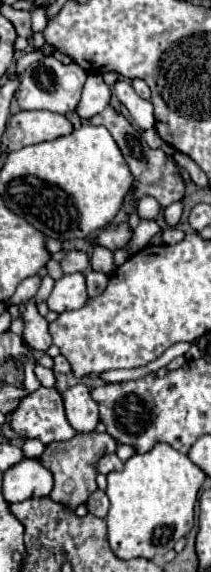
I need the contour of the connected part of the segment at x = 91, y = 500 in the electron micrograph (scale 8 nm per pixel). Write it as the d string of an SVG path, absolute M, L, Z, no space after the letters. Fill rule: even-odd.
M96 489L96 491L88 497L88 501L86 501L88 513L92 513L92 515L96 515L96 517L106 517L108 505L110 505L108 495L106 495L104 491L100 491L100 489Z

